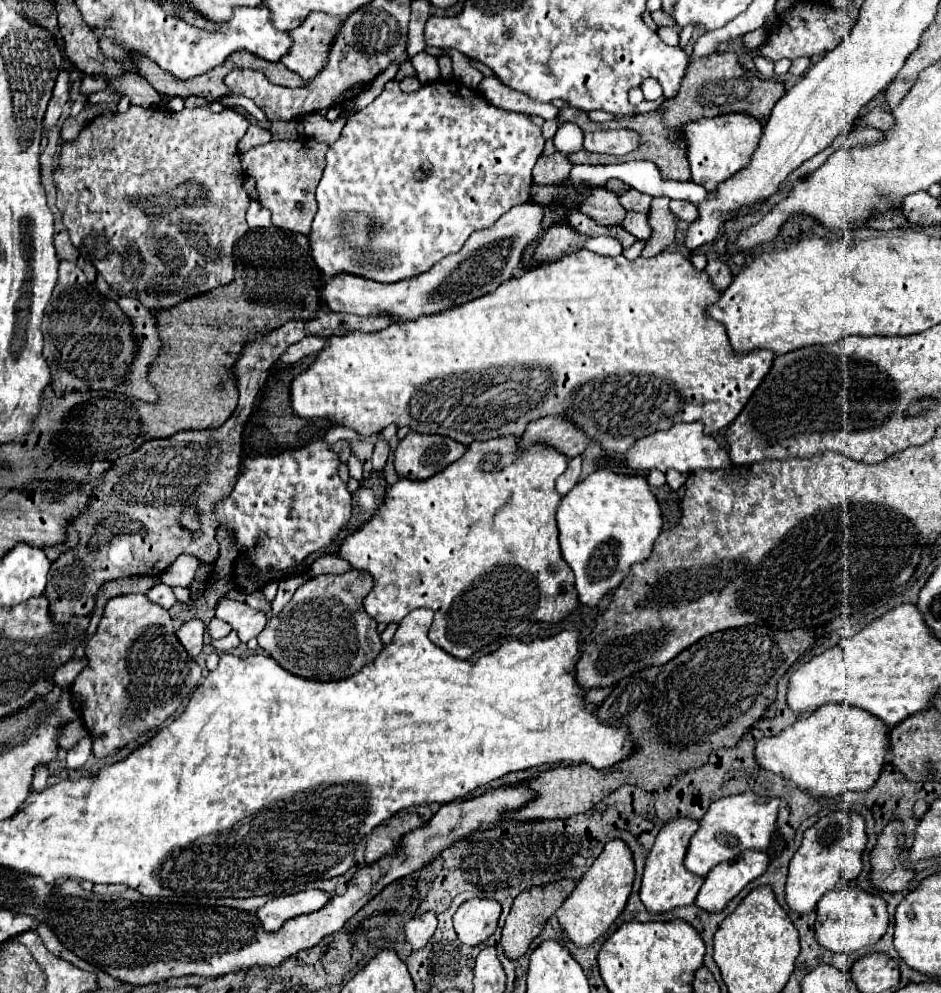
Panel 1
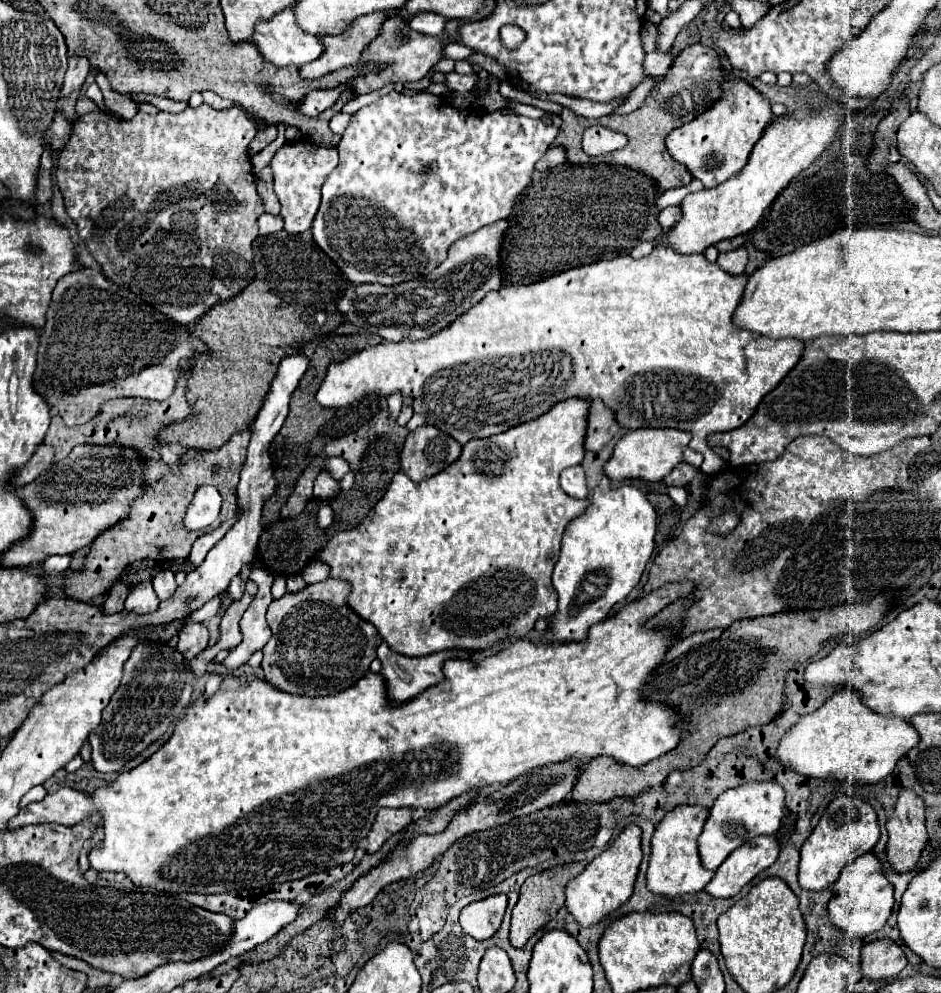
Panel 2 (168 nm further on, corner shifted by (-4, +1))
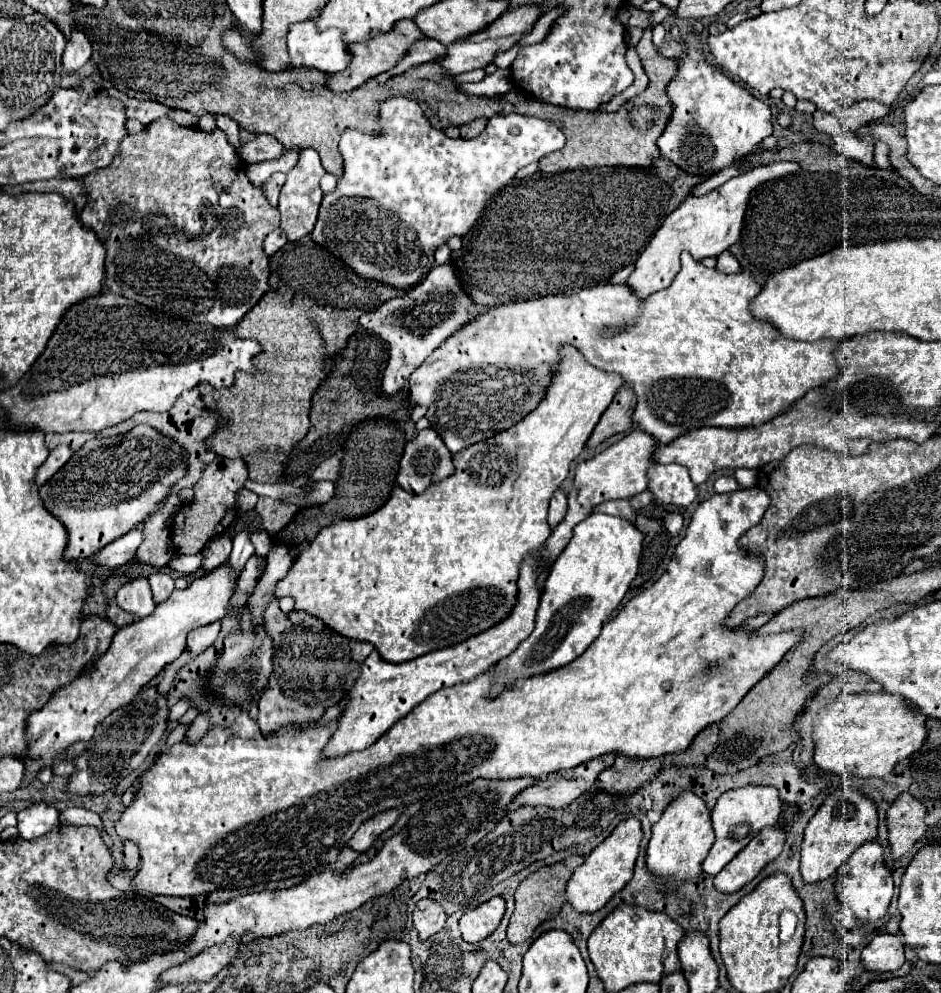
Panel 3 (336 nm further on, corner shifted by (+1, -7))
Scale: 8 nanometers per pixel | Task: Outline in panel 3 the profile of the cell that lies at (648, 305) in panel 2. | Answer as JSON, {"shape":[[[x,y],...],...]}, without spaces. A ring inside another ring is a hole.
{"shape":[[[683,253],[681,271],[673,283],[645,299],[639,299],[627,283],[599,283],[575,295],[545,295],[491,307],[445,339],[439,349],[411,373],[409,397],[413,405],[427,409],[425,417],[431,429],[441,435],[447,449],[455,455],[465,447],[495,437],[535,411],[559,365],[561,345],[573,345],[591,365],[607,373],[617,373],[623,377],[623,385],[631,385],[637,397],[633,425],[663,445],[701,427],[757,427],[775,417],[777,411],[789,409],[801,393],[837,375],[833,349],[839,343],[835,339],[811,343],[785,339],[771,325],[753,319],[749,301],[759,289],[761,285],[745,271],[725,275],[717,269],[707,269],[689,257],[689,253]],[[607,329],[617,331],[609,335]]]}

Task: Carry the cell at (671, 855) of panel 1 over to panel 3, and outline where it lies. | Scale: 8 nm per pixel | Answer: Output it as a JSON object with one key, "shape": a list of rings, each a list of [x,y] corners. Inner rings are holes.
{"shape":[[[685,791],[667,805],[661,819],[653,825],[653,835],[647,847],[647,869],[667,885],[681,885],[685,881],[695,881],[703,873],[701,861],[707,857],[711,843],[713,843],[713,829],[709,811],[703,799],[699,799],[691,791]]]}

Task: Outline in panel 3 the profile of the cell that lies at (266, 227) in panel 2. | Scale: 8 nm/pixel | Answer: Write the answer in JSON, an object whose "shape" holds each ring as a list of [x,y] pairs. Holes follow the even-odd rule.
{"shape":[[[275,229],[275,231],[271,231],[271,233],[265,237],[265,241],[263,241],[263,251],[265,251],[267,255],[273,255],[273,253],[279,251],[285,243],[287,243],[287,237],[285,237],[283,229]]]}

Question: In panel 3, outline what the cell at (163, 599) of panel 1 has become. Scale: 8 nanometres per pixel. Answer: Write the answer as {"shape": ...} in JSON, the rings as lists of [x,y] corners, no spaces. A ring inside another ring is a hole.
{"shape":[[[153,571],[149,573],[149,583],[153,589],[153,599],[155,603],[163,603],[169,599],[169,595],[173,593],[173,577],[169,575],[169,571]]]}

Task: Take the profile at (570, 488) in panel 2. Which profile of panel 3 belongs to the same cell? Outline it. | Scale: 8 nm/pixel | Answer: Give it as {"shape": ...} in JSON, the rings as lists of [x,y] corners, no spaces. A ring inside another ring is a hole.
{"shape":[[[557,489],[551,497],[551,505],[549,505],[549,525],[555,529],[559,525],[559,521],[565,517],[567,513],[567,495]]]}

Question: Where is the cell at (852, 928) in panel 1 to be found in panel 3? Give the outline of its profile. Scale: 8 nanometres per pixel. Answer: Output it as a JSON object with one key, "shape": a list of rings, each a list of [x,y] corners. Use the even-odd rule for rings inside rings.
{"shape":[[[871,841],[861,845],[861,849],[857,849],[845,865],[841,865],[837,871],[837,895],[841,905],[851,911],[859,923],[873,923],[887,915],[893,897],[893,879],[883,865],[883,849],[879,843]]]}

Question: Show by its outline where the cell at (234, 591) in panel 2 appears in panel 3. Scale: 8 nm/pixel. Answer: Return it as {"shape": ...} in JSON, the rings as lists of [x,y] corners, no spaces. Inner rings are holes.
{"shape":[[[245,529],[243,533],[239,533],[235,539],[233,539],[233,551],[231,551],[231,557],[229,557],[229,563],[233,567],[235,573],[241,573],[247,559],[255,553],[251,541],[249,541],[249,531]]]}

